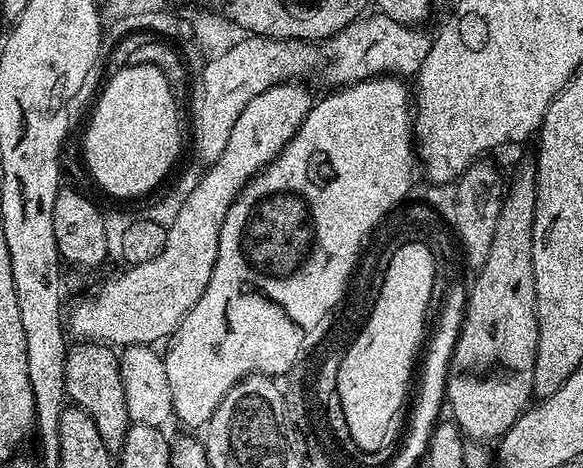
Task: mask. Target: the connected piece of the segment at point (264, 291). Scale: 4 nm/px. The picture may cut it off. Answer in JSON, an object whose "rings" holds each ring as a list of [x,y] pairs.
{"rings":[[[377,76],[374,78],[368,78],[365,82],[354,82],[351,86],[345,86],[343,88],[333,89],[333,94],[328,94],[324,99],[317,101],[313,105],[311,112],[306,116],[306,120],[302,120],[300,125],[300,131],[293,136],[286,144],[286,148],[282,148],[282,152],[276,159],[274,159],[270,165],[261,170],[259,174],[255,174],[253,178],[240,189],[238,197],[232,201],[232,207],[226,212],[226,220],[222,224],[220,229],[220,235],[218,236],[218,256],[216,257],[216,263],[214,264],[214,272],[210,272],[210,284],[206,284],[206,288],[202,292],[202,296],[198,300],[198,304],[194,304],[194,308],[190,308],[190,312],[180,321],[180,326],[175,330],[171,336],[170,341],[167,343],[168,351],[163,351],[162,357],[164,360],[164,367],[166,368],[166,380],[170,380],[170,396],[172,397],[172,413],[175,421],[181,422],[184,426],[189,426],[189,431],[196,432],[201,428],[207,427],[208,422],[212,418],[212,414],[218,408],[218,404],[222,400],[222,396],[226,396],[226,392],[230,392],[230,388],[234,388],[234,384],[238,384],[248,374],[266,374],[269,376],[277,376],[289,373],[301,361],[302,355],[305,353],[304,346],[312,348],[317,345],[322,336],[322,324],[326,322],[326,312],[328,306],[332,306],[333,302],[342,301],[342,290],[349,288],[350,283],[353,281],[353,274],[350,272],[352,267],[352,258],[356,258],[356,246],[361,246],[362,243],[368,242],[370,236],[368,233],[407,196],[412,190],[412,185],[416,182],[416,170],[418,174],[418,150],[414,145],[414,135],[412,132],[412,124],[414,121],[414,110],[410,105],[410,90],[403,86],[401,79],[396,76]]]}

